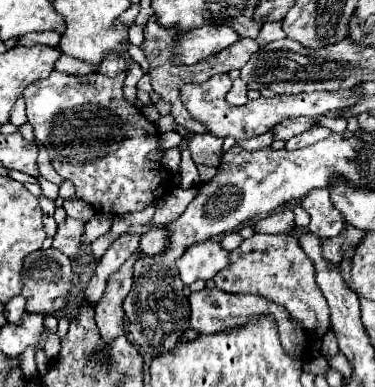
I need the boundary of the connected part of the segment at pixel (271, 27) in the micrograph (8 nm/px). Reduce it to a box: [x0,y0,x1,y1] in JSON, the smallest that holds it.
[256,22,286,46]

